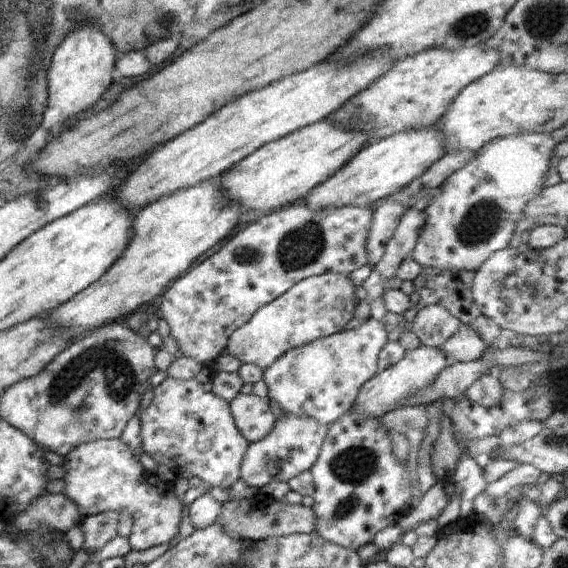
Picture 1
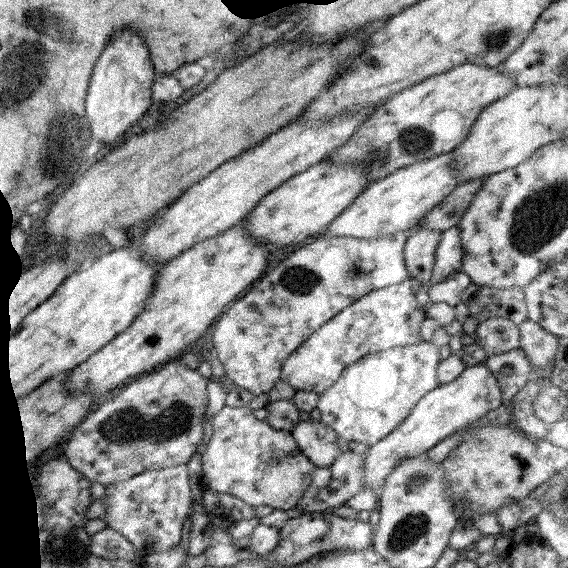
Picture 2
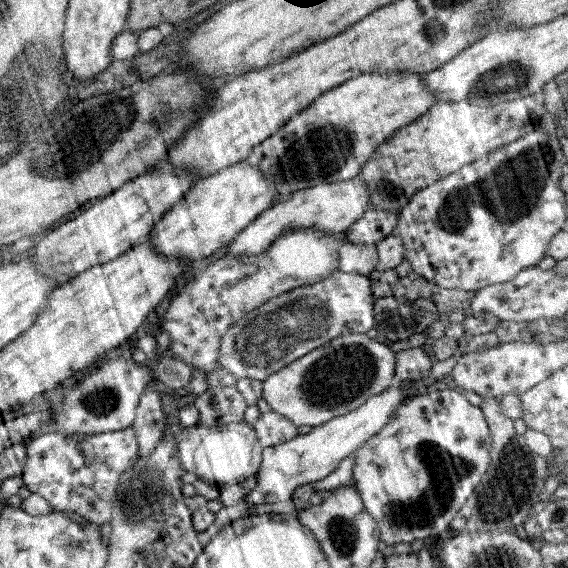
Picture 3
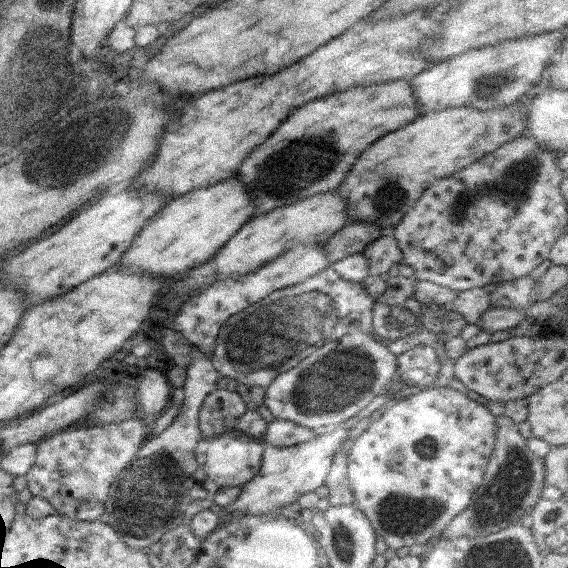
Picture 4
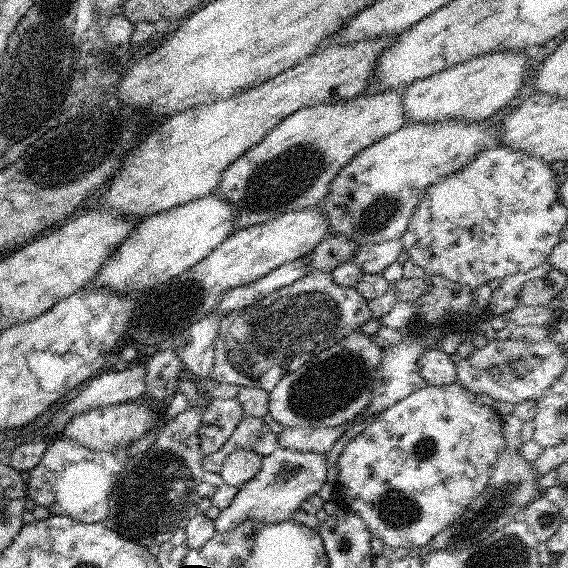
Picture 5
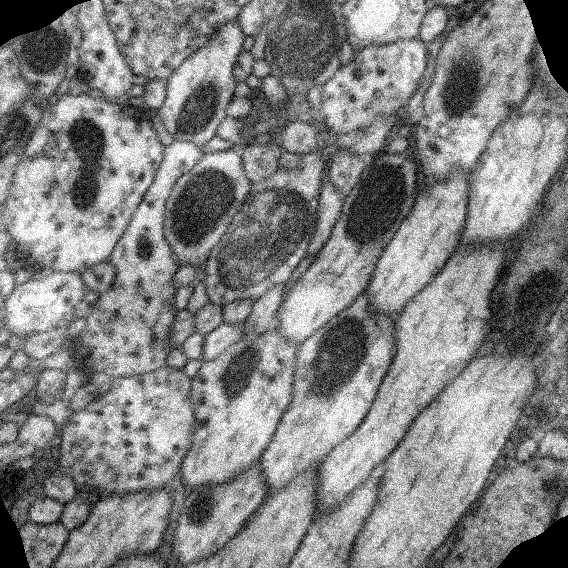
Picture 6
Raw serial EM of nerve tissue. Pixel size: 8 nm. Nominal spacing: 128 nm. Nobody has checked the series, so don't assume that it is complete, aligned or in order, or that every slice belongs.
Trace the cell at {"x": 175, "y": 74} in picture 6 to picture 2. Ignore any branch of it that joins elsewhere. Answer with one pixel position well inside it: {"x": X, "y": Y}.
{"x": 451, "y": 409}

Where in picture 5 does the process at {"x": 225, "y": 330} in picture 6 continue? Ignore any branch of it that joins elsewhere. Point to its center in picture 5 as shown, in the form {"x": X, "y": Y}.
{"x": 374, "y": 258}

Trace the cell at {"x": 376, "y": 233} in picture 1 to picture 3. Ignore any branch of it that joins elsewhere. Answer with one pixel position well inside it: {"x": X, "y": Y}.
{"x": 355, "y": 260}

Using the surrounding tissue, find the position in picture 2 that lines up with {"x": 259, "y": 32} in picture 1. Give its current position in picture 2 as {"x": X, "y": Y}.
{"x": 293, "y": 54}

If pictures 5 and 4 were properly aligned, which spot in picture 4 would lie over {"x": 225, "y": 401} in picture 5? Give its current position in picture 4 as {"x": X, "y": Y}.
{"x": 225, "y": 401}

